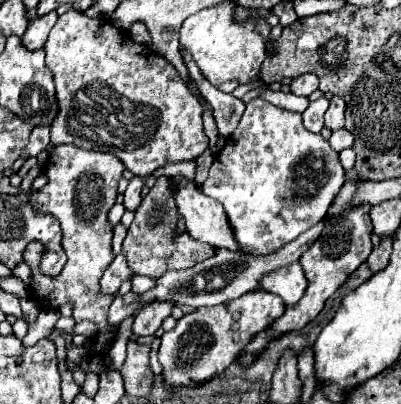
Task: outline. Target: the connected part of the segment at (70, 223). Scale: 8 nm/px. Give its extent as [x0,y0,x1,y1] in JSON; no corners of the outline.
[24,146,124,354]

